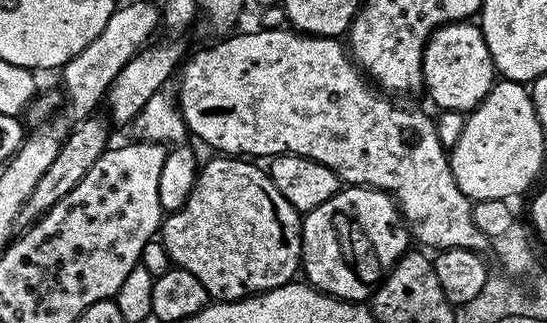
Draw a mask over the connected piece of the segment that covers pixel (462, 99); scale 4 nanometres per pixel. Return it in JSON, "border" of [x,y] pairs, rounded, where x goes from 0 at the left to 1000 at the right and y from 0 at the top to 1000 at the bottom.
{"border":[[[865,65],[819,71],[784,111],[773,176],[775,279],[784,282],[792,319],[806,344],[867,344],[901,272],[912,223],[890,152],[878,80]]]}

